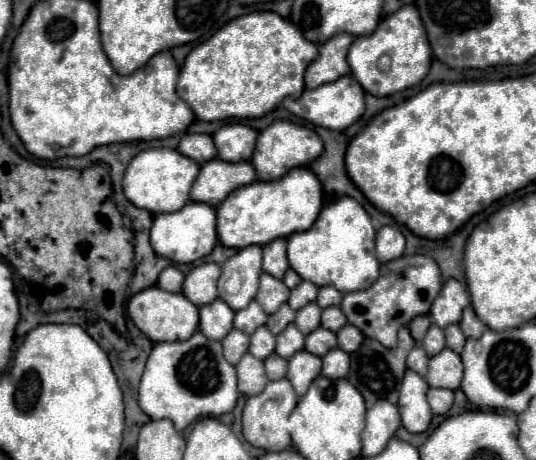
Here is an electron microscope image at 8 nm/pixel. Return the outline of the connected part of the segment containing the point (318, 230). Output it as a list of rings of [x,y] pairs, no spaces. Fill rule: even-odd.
[[[339,197],[325,205],[311,229],[287,237],[289,265],[301,279],[317,287],[333,285],[341,293],[361,291],[377,279],[379,261],[375,257],[375,229],[369,215],[353,197]]]

